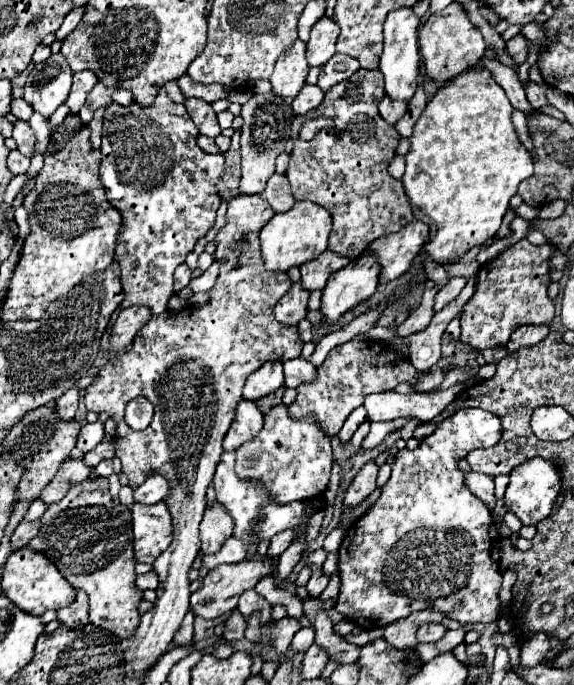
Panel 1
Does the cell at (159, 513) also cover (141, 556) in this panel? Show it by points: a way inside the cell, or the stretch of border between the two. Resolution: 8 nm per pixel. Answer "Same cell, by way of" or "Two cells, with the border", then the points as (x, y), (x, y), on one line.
Same cell, by way of (166, 516), (154, 537)

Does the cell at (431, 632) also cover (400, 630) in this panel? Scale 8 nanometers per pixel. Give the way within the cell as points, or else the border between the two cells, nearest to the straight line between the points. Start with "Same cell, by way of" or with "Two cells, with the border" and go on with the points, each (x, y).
Two cells, with the border (418, 644), (416, 638), (418, 626), (421, 626), (423, 623), (441, 622)

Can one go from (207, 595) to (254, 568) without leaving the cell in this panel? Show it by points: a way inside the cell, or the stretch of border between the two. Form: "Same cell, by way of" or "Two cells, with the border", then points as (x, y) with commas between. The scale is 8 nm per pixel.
Same cell, by way of (221, 593)

